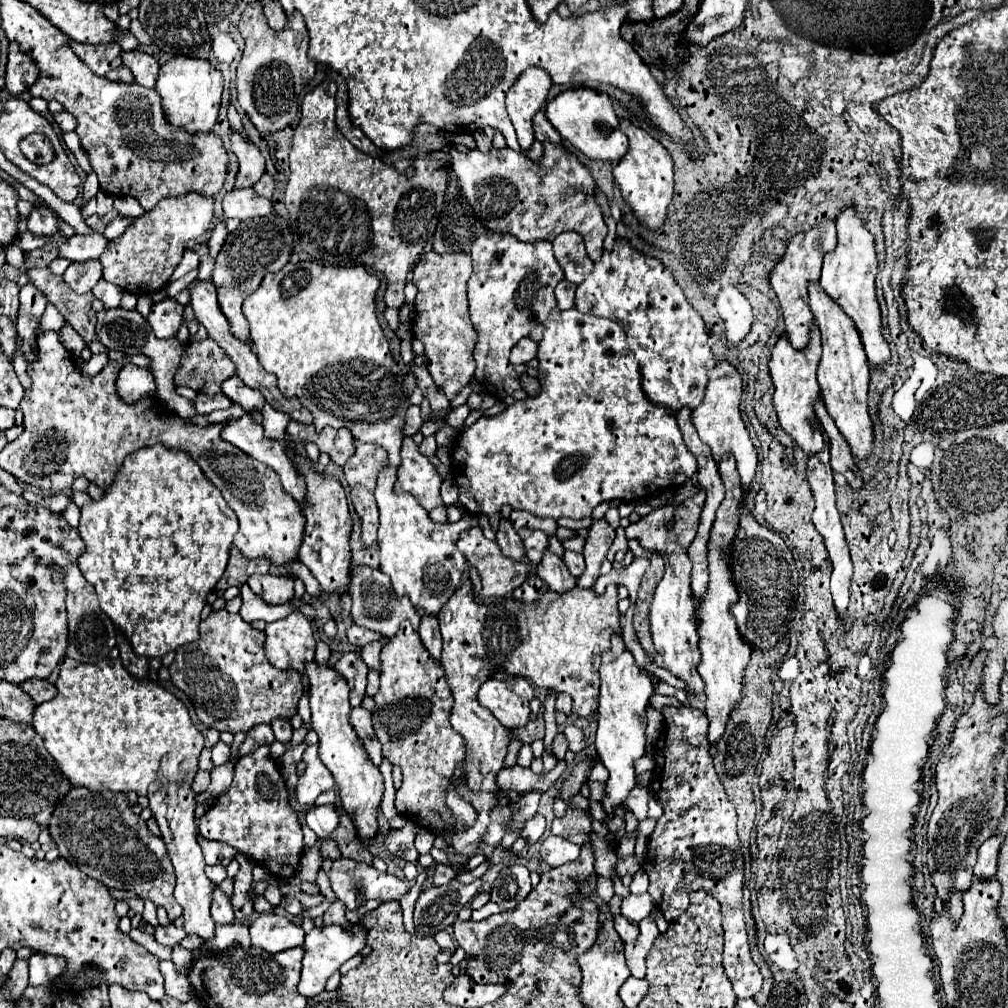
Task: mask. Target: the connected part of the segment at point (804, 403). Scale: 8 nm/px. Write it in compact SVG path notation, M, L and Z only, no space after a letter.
M813 327L811 341L805 351L795 351L787 341L787 337L781 337L775 349L771 351L771 359L769 359L769 371L775 385L773 403L779 417L779 425L807 455L825 449L823 429L817 425L817 417L815 417L815 401L821 399L821 387L817 383L819 361L821 361L821 335L817 327Z

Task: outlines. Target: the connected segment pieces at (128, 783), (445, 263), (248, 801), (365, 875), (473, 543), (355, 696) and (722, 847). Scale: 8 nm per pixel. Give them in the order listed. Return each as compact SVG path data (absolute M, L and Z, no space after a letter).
M63 657L61 663L59 663L61 671L59 671L59 679L55 681L55 687L57 687L57 695L51 699L51 701L45 701L41 705L35 707L33 711L33 729L43 737L43 743L45 743L45 749L51 753L51 757L57 761L59 769L63 771L63 775L71 781L73 787L87 787L91 791L113 791L113 793L129 793L129 791L135 791L137 795L145 795L149 797L149 803L153 807L153 817L157 819L159 823L159 829L161 829L161 839L169 851L169 859L173 863L173 869L175 869L175 875L177 875L177 885L175 885L175 901L183 907L183 919L185 919L185 931L187 935L197 935L205 941L213 941L215 937L215 923L211 919L211 895L213 895L213 887L211 887L211 881L207 879L205 875L205 861L203 861L203 853L201 853L201 847L197 843L197 837L195 837L195 793L191 791L191 781L197 773L197 759L199 759L199 753L203 749L203 735L195 729L195 725L191 723L191 717L189 717L189 711L187 707L175 697L171 695L169 691L165 691L163 687L159 687L157 683L151 683L147 679L135 679L133 675L129 675L129 671L123 667L123 663L119 659L103 659L101 663L97 665L91 665L91 663L77 663L69 657Z
M427 251L421 255L413 269L413 285L419 289L415 297L417 317L413 319L413 335L423 341L427 369L439 389L447 395L449 401L469 385L475 375L473 347L477 343L477 333L471 325L467 313L467 279L471 275L471 259L465 253L435 253Z
M261 745L251 755L239 757L231 787L215 799L215 803L199 819L197 827L203 837L235 847L281 881L297 875L305 849L303 833L297 815L289 805L285 779L275 759L269 757L269 745Z
M343 857L333 861L329 879L331 879L331 887L333 887L333 893L337 895L337 899L341 899L347 905L347 909L351 909L351 911L363 907L371 899L399 901L403 895L409 893L409 885L405 879L399 879L397 875L393 875L389 871L377 871L375 867L371 867L363 861L353 861L353 859L343 859Z
M471 527L471 529L463 531L459 535L457 549L465 555L467 563L477 569L477 573L481 577L481 583L483 583L483 589L481 589L483 599L489 599L489 597L505 597L507 593L511 593L513 589L517 589L527 579L527 575L529 575L529 563L525 563L525 561L517 563L517 561L501 555L499 545L495 541L489 541L483 535L481 527Z
M345 653L333 667L337 673L341 673L351 689L351 705L357 707L363 701L365 685L367 685L367 665L363 663L359 653Z
M665 707L663 709L663 731L657 743L653 745L655 751L655 769L651 779L651 791L663 805L663 815L657 819L655 831L649 837L649 853L643 863L643 871L649 875L649 895L653 897L655 907L663 913L667 921L675 921L685 909L687 909L687 895L691 891L703 889L709 895L713 895L721 903L721 915L723 915L723 931L725 931L725 953L723 953L723 965L727 971L727 977L733 983L735 995L739 999L753 997L761 991L763 977L755 961L749 953L747 943L747 927L743 921L743 853L741 843L737 837L737 813L731 801L727 799L723 785L713 769L713 759L709 753L707 743L707 727L709 721L703 711L689 709L689 707Z

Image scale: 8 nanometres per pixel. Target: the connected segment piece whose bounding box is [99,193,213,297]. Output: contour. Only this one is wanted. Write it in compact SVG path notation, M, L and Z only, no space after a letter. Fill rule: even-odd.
M191 193L185 197L161 199L151 211L145 211L143 215L135 217L121 237L107 243L99 259L103 265L103 277L137 297L153 295L165 289L171 279L171 273L175 271L185 253L187 241L203 235L211 225L211 217L213 197Z

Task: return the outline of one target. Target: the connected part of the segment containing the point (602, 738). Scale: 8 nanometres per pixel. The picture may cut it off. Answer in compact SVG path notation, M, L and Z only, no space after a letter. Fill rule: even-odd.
M613 635L611 649L603 653L601 663L601 693L599 693L599 727L595 735L595 749L609 771L609 779L605 783L605 795L601 799L601 807L607 813L603 819L603 825L609 823L609 819L615 815L615 809L621 807L631 793L631 789L637 785L637 773L635 773L635 761L645 755L645 729L647 729L647 705L649 697L653 695L651 679L635 665L633 655L625 649L623 639L619 635Z

